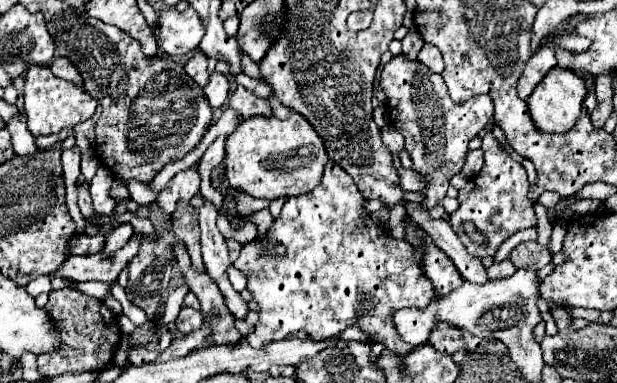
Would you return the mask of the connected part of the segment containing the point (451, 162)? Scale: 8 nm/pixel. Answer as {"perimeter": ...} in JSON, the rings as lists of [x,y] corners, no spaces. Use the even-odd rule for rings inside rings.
{"perimeter":[[[403,56],[393,58],[389,64],[385,64],[385,70],[381,74],[381,86],[387,94],[387,110],[391,114],[391,124],[405,136],[405,148],[413,160],[413,170],[423,174],[423,178],[429,182],[429,188],[423,192],[425,202],[421,204],[423,208],[433,208],[439,204],[439,200],[447,194],[449,180],[461,172],[467,156],[467,144],[493,122],[493,104],[489,96],[475,96],[467,100],[467,104],[455,104],[449,94],[443,78],[439,74],[433,74],[423,66],[421,62],[411,62]]]}

